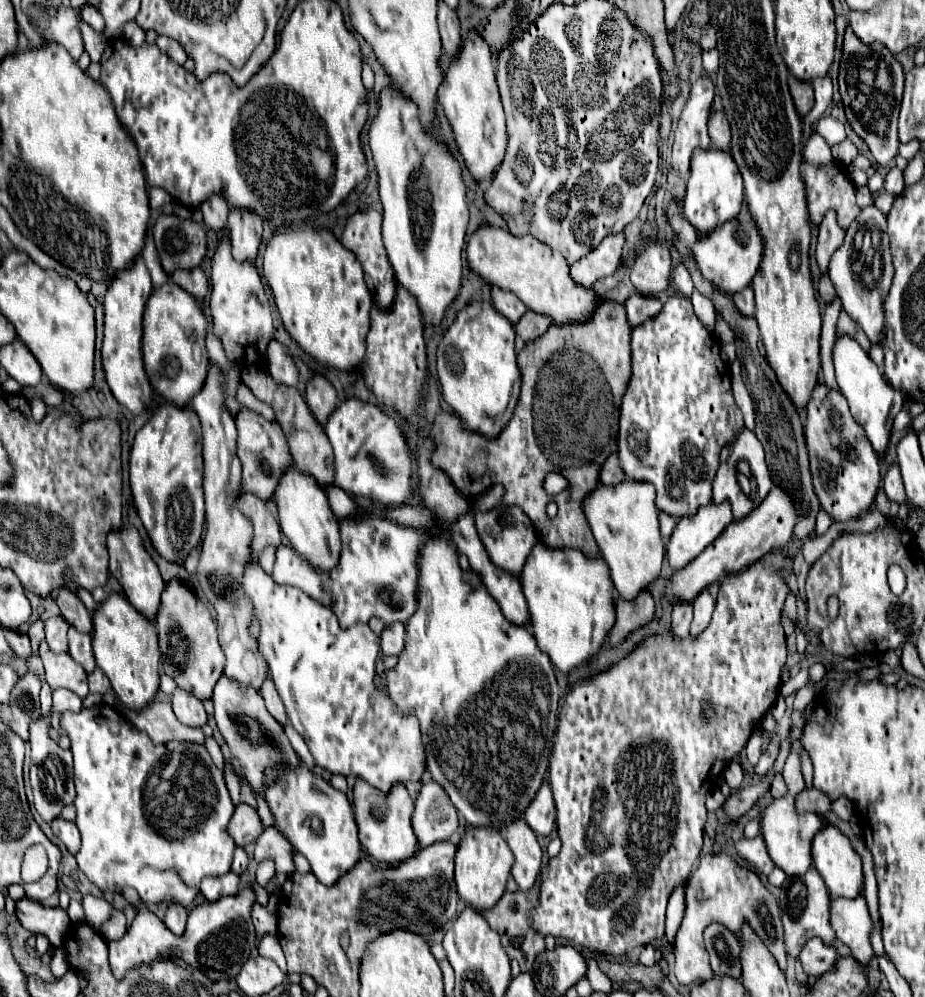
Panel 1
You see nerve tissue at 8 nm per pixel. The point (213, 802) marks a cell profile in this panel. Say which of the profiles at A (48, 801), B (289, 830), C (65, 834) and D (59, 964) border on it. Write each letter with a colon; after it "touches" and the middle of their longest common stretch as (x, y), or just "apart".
A: touches (73, 776)
B: apart
C: touches (79, 835)
D: apart

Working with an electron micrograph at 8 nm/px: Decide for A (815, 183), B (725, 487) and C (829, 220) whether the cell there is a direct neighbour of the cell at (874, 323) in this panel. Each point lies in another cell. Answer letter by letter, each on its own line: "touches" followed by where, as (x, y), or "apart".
A: touches (853, 220)
B: apart
C: touches (835, 252)

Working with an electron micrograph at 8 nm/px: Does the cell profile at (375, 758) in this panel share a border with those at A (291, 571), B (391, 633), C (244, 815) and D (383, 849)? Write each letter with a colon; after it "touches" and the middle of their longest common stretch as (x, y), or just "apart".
A: touches (299, 589)
B: touches (379, 645)
C: apart
D: touches (377, 788)

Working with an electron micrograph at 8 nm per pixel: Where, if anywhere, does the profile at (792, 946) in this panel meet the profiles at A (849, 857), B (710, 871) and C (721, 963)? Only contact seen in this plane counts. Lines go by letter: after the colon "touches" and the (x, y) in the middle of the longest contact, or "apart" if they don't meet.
A: touches (823, 880)
B: touches (782, 926)
C: apart

